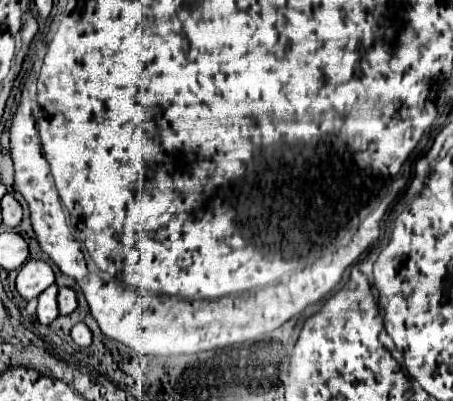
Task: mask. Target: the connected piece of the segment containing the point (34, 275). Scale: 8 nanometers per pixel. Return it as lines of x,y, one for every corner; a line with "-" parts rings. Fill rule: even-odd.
28,260
16,276
16,290
22,298
38,298
48,286
54,284
54,272
44,260

